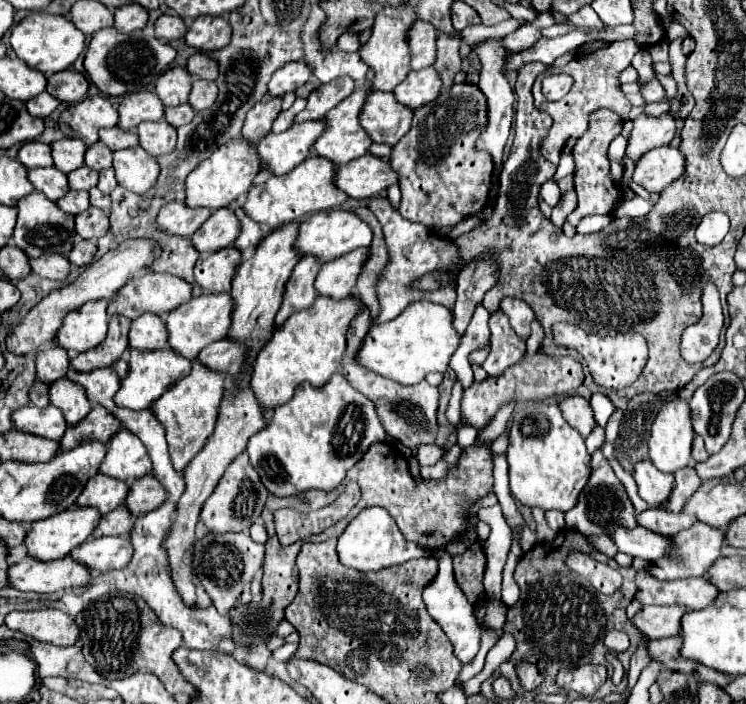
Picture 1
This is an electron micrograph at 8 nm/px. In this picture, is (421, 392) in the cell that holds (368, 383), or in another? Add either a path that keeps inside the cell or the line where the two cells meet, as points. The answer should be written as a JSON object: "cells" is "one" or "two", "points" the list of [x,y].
{"cells":"one","points":[[372,391],[399,396]]}

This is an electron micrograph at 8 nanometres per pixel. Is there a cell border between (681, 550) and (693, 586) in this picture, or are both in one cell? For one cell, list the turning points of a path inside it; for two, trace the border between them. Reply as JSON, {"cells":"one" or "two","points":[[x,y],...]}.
{"cells":"two","points":[[646,571],[652,577],[655,577],[656,579],[662,581],[705,576]]}

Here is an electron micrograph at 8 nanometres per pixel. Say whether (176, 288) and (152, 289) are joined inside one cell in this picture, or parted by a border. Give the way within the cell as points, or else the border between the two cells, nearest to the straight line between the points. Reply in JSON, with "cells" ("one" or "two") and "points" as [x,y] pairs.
{"cells":"one","points":[[164,288]]}

